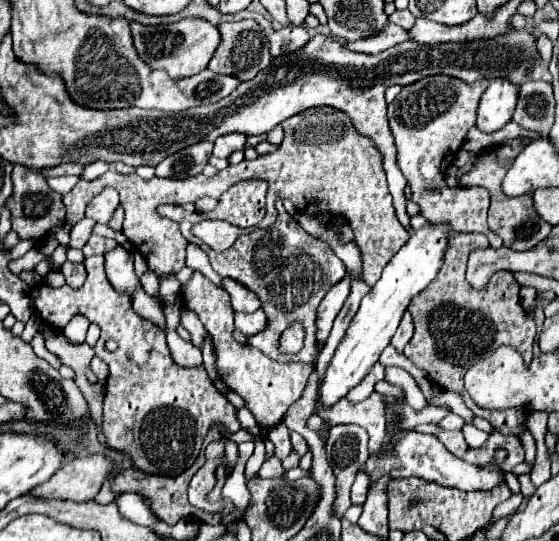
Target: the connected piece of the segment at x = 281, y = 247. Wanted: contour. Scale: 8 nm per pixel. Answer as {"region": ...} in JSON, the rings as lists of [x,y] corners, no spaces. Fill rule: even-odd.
{"region":[[[276,199],[276,209],[278,209],[278,219],[270,229],[258,229],[248,235],[240,235],[238,243],[234,243],[230,249],[216,253],[210,247],[204,247],[204,243],[192,235],[192,225],[202,221],[202,213],[188,213],[178,205],[162,205],[160,215],[170,217],[180,223],[182,235],[190,241],[200,245],[212,263],[212,269],[220,275],[232,277],[246,285],[250,291],[254,291],[260,301],[262,309],[268,317],[266,329],[248,337],[248,343],[272,357],[278,363],[294,361],[296,363],[308,363],[314,365],[320,353],[320,345],[316,339],[316,311],[328,289],[338,283],[346,275],[344,263],[334,257],[332,249],[324,245],[320,239],[310,237],[298,221],[294,221],[288,211],[284,209],[282,199]],[[292,321],[302,321],[306,329],[306,339],[304,339],[304,349],[298,355],[280,355],[278,353],[278,339],[280,333],[292,323]]]}

